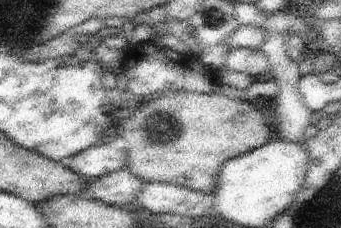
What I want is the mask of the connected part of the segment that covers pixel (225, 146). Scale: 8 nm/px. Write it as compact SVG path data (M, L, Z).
M187 90L168 91L149 100L121 123L118 135L127 141L127 153L111 149L105 140L73 156L70 168L84 180L99 179L125 166L144 183L167 182L204 194L212 194L219 171L227 161L265 145L275 135L275 127L252 102L228 97L225 93L202 94Z

